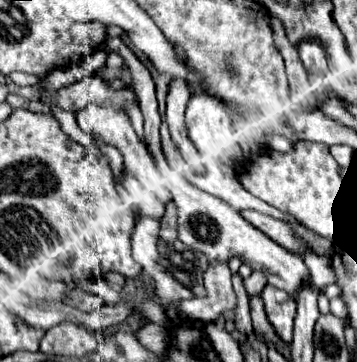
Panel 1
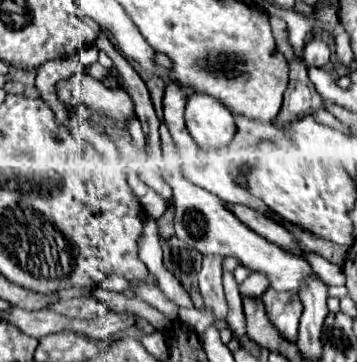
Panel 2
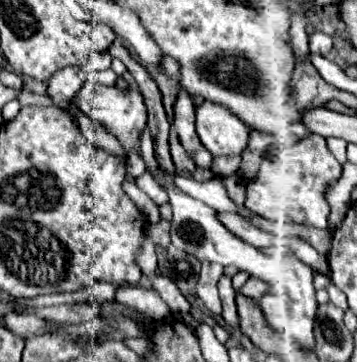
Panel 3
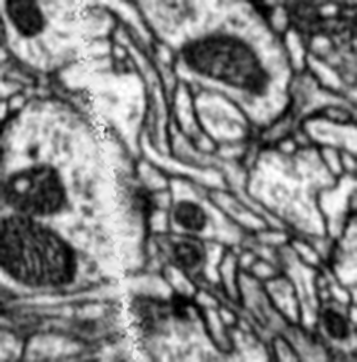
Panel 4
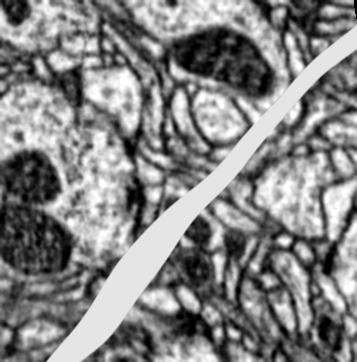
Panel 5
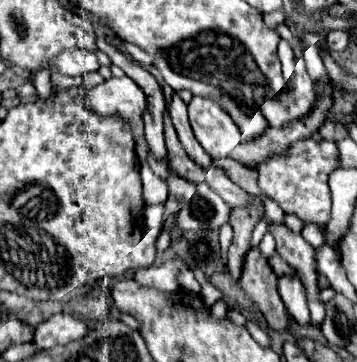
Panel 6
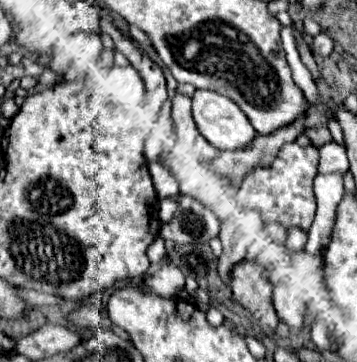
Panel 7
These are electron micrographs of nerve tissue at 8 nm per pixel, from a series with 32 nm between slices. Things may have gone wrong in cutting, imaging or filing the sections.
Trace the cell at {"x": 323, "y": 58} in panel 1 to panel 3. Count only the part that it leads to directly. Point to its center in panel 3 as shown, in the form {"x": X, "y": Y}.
{"x": 318, "y": 43}

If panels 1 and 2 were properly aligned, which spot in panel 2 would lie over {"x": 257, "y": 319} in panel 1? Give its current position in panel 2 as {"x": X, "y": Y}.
{"x": 255, "y": 327}

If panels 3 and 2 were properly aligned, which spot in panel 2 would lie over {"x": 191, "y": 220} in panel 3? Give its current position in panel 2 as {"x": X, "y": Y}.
{"x": 192, "y": 207}

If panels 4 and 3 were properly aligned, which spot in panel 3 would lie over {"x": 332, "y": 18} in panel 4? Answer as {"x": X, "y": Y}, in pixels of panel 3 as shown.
{"x": 334, "y": 18}

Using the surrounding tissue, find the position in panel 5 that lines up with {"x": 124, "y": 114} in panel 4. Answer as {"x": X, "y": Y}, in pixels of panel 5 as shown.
{"x": 120, "y": 112}

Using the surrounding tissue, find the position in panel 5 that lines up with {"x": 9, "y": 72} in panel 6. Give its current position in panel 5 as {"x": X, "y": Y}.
{"x": 7, "y": 49}

